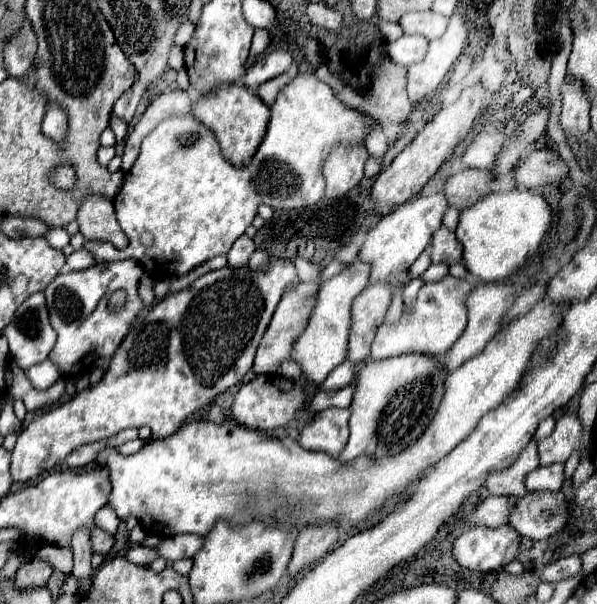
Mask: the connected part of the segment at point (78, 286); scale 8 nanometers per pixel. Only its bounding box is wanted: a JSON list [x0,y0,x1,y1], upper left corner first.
[47,260,143,376]

